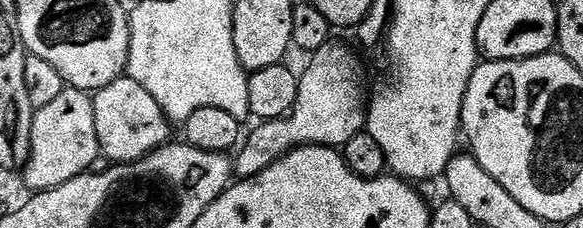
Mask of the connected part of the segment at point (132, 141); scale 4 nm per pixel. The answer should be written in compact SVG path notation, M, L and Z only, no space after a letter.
M125 75L116 78L108 87L93 94L96 111L96 139L100 153L111 163L129 163L147 157L171 140L172 122L164 115L160 103L136 83L136 79Z

